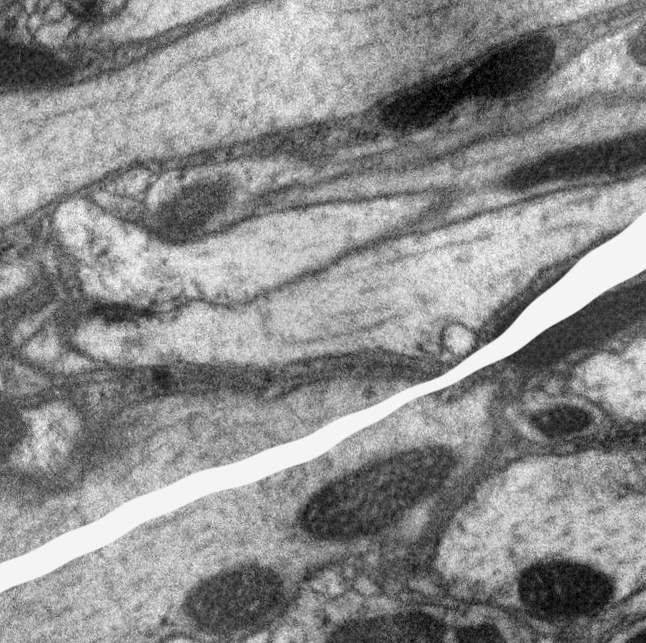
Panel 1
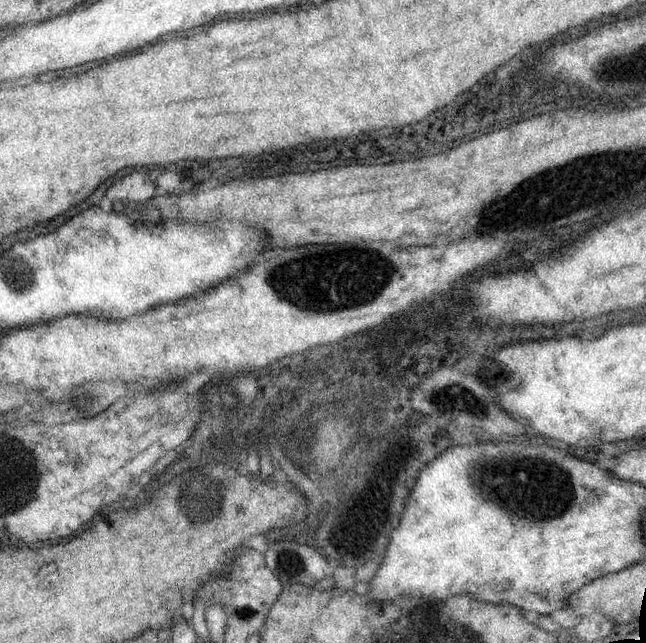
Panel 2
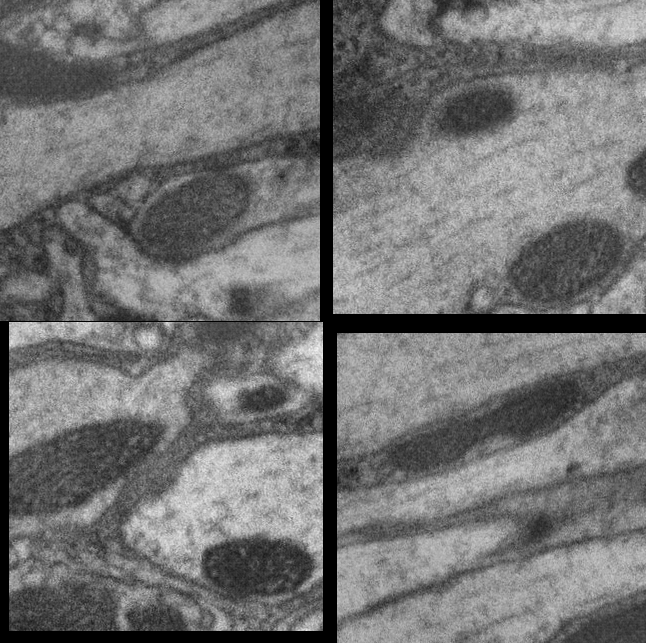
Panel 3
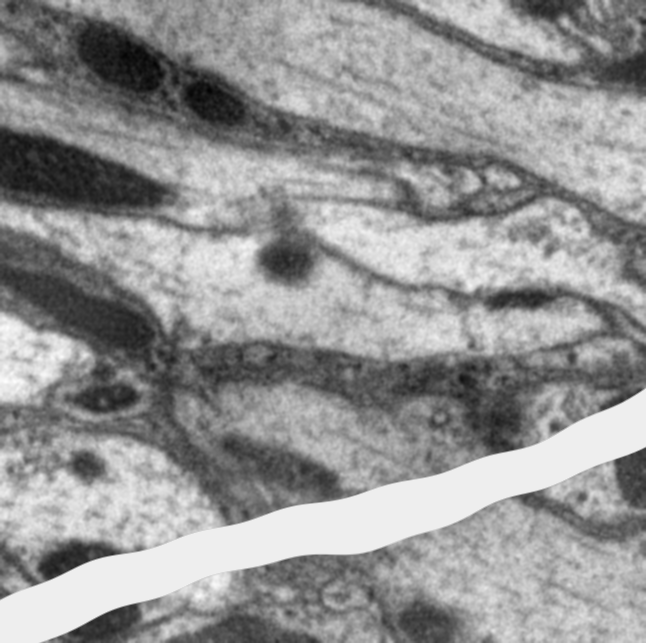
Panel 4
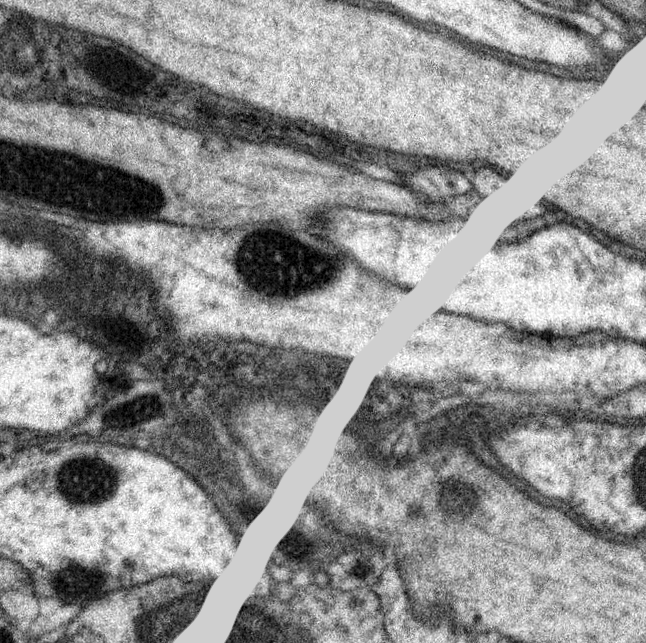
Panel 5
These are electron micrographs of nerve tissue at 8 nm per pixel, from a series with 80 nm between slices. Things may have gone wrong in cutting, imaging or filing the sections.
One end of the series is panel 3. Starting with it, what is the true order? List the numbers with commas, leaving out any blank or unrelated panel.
3, 1, 4, 5, 2

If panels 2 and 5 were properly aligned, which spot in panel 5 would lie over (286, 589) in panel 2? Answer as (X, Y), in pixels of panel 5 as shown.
(367, 592)

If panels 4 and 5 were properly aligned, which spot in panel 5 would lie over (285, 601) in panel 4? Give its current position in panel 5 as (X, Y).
(289, 586)

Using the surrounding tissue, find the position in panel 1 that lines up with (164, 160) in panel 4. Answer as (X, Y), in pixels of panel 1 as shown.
(468, 160)

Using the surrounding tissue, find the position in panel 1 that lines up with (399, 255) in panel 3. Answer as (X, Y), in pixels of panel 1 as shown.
(72, 595)

